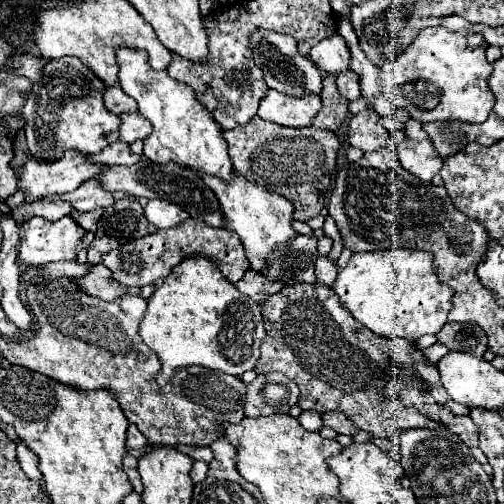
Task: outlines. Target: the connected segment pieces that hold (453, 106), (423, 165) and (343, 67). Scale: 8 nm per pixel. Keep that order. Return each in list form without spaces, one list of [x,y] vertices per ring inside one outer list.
[[[427,27],[419,31],[415,41],[407,45],[401,55],[379,67],[379,89],[393,103],[393,107],[403,107],[411,119],[419,123],[481,123],[489,117],[495,105],[495,95],[487,83],[491,63],[485,59],[485,49],[487,43],[481,33],[451,33],[443,27]]]
[[[405,139],[403,143],[397,145],[397,155],[401,165],[417,175],[421,181],[431,181],[433,175],[439,173],[443,159],[437,155],[433,143],[429,141],[413,141]]]
[[[333,35],[333,39],[323,39],[317,43],[309,57],[321,71],[329,75],[347,73],[351,65],[351,53],[341,35]]]

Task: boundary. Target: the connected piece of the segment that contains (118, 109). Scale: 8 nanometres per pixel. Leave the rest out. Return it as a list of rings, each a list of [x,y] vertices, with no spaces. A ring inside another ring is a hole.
[[[119,85],[107,87],[107,91],[105,91],[105,107],[115,115],[135,113],[137,111],[137,103],[133,103],[133,99],[129,95],[125,95]]]

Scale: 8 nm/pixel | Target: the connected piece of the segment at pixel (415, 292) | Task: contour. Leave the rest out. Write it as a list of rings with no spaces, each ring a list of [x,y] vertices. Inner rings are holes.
[[[387,249],[353,253],[347,267],[339,271],[331,287],[351,315],[381,337],[403,337],[417,341],[425,333],[437,335],[447,323],[453,291],[439,283],[427,251]]]

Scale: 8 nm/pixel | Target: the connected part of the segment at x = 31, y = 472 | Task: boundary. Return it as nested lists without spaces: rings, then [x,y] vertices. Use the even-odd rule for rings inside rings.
[[[25,443],[17,445],[17,461],[21,465],[21,469],[27,473],[29,479],[39,481],[41,479],[41,471],[39,471],[39,459],[33,451],[29,451],[29,447],[25,447]]]

